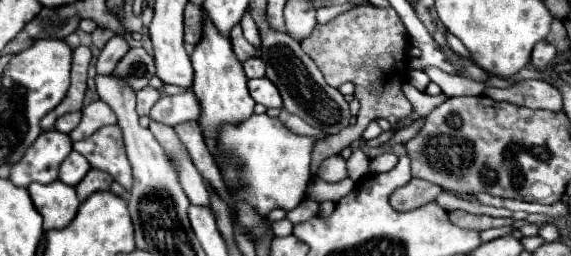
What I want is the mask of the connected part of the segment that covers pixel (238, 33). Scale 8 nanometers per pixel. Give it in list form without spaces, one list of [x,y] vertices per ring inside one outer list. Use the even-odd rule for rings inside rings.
[[[235,25],[233,31],[231,31],[231,45],[233,45],[233,53],[235,57],[245,63],[245,59],[251,59],[257,55],[257,49],[243,37],[243,31],[241,31],[241,25]]]

